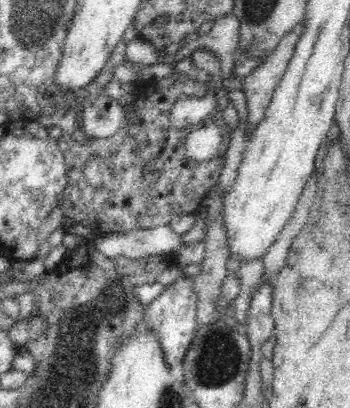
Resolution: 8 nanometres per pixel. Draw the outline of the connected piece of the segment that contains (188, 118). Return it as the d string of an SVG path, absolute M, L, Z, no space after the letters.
M206 93L205 96L180 96L169 111L170 122L177 129L183 129L198 124L215 111L217 102L215 93Z

